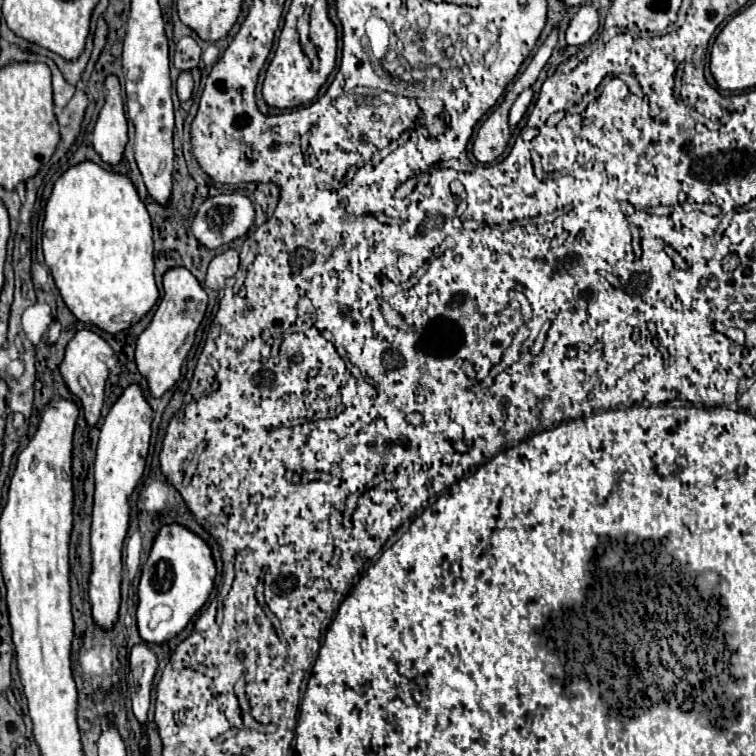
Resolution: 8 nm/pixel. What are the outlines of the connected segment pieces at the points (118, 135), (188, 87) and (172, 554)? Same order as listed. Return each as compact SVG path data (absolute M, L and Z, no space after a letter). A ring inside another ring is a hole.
M106 76L106 102L98 114L94 126L94 150L108 164L118 164L124 154L124 146L128 142L128 126L124 116L124 104L120 96L118 76Z
M182 72L178 82L176 82L176 94L178 98L184 102L192 96L192 88L194 88L194 82L192 82L192 74L190 72Z
M180 524L162 526L138 582L136 622L140 638L148 644L166 644L180 634L208 600L214 576L214 558L204 540Z

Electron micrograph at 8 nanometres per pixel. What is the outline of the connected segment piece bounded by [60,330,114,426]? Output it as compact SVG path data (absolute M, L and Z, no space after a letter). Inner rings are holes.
M80 330L74 334L74 338L68 342L66 346L66 354L64 354L64 360L60 364L60 372L64 376L64 382L68 386L68 390L82 402L82 408L84 408L84 418L90 426L94 426L100 418L100 410L102 410L102 404L104 404L104 384L106 384L106 378L108 378L108 368L106 368L106 358L112 356L112 348L110 344L96 332L92 330ZM82 378L88 380L90 384L90 390L84 390L82 388Z

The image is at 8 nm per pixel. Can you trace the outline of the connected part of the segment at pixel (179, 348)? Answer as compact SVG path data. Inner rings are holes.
M170 268L164 272L164 298L148 324L136 340L136 364L140 374L148 380L154 398L160 398L180 378L182 362L194 344L196 330L204 318L208 296L188 268Z

